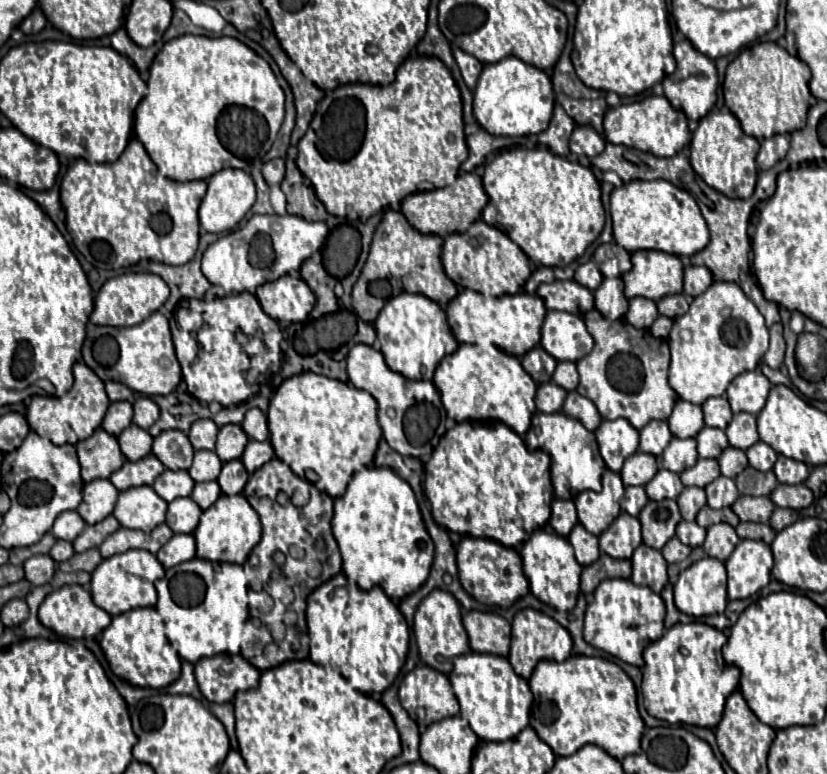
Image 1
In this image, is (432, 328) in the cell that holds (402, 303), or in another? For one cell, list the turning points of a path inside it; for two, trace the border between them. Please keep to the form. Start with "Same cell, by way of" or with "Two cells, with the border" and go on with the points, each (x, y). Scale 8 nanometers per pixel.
Same cell, by way of (412, 311), (419, 334)

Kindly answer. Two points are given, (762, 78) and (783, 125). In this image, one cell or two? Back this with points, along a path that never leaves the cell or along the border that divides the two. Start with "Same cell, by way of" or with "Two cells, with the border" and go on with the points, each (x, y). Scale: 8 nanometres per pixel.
Same cell, by way of (774, 92), (785, 100), (780, 124)

